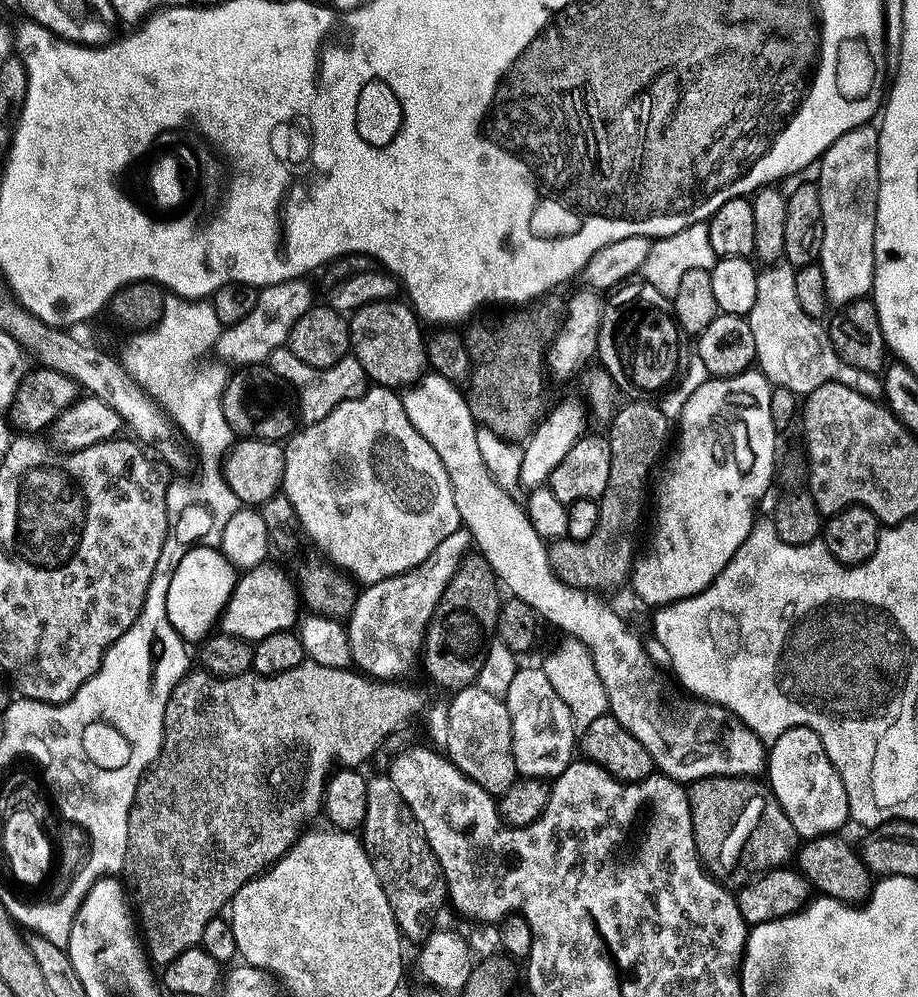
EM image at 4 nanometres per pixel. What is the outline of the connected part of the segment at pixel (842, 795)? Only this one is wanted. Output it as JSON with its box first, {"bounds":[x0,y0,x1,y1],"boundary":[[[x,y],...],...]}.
{"bounds":[766,728,850,841],"boundary":[[[809,728],[786,730],[771,745],[766,769],[767,783],[776,801],[786,810],[790,822],[794,822],[797,837],[805,841],[839,833],[839,828],[849,823],[850,802],[846,798],[846,786],[822,746],[822,738]]]}

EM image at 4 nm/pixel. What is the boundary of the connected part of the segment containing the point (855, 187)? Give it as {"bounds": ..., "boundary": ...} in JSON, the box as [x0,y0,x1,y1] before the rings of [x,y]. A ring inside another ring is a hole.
{"bounds":[818,126,880,306],"boundary":[[[865,126],[850,130],[820,160],[822,176],[818,185],[820,197],[822,198],[822,214],[824,215],[824,245],[820,251],[819,263],[822,265],[825,280],[828,283],[828,298],[833,305],[843,306],[853,304],[855,300],[863,300],[872,291],[872,284],[876,281],[876,206],[880,203],[880,128],[876,126]]]}

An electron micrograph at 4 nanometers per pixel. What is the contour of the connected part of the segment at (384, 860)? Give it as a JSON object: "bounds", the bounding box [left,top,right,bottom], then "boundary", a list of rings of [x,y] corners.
{"bounds":[362,776,448,946],"boundary":[[[370,776],[367,784],[366,818],[362,827],[362,843],[374,866],[378,884],[382,886],[387,901],[394,910],[396,925],[405,941],[413,940],[416,946],[423,945],[432,935],[432,919],[436,911],[448,899],[448,884],[444,880],[444,871],[437,856],[430,849],[426,838],[413,811],[398,793],[391,777]]]}

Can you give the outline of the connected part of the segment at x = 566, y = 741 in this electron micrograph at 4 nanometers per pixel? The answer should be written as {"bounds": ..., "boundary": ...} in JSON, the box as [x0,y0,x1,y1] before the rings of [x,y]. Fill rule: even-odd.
{"bounds":[504,667,578,780],"boundary":[[[541,667],[524,668],[511,675],[504,701],[513,724],[515,765],[525,779],[555,780],[576,758],[578,729],[573,714]]]}

